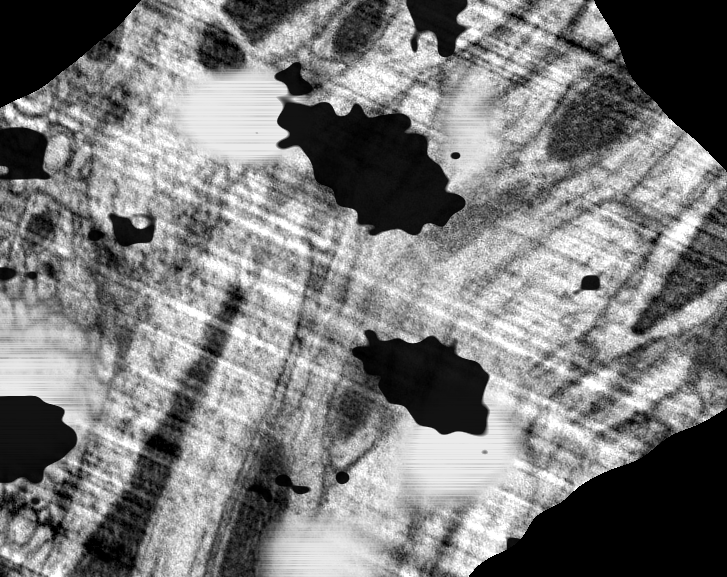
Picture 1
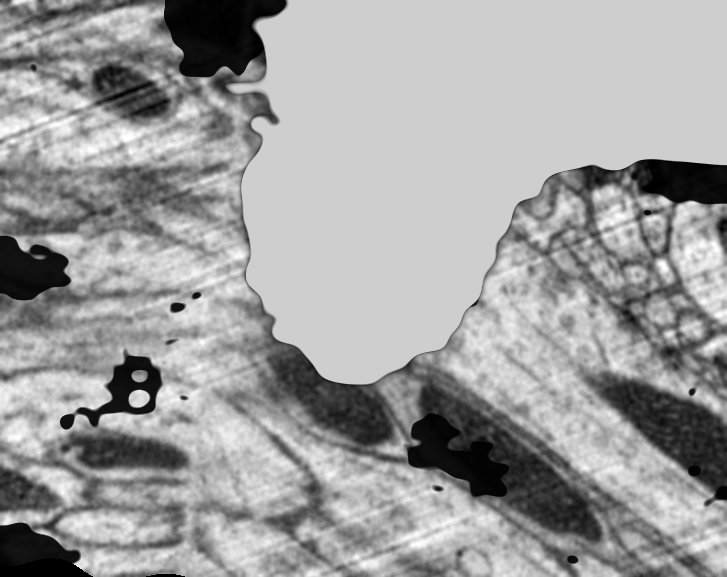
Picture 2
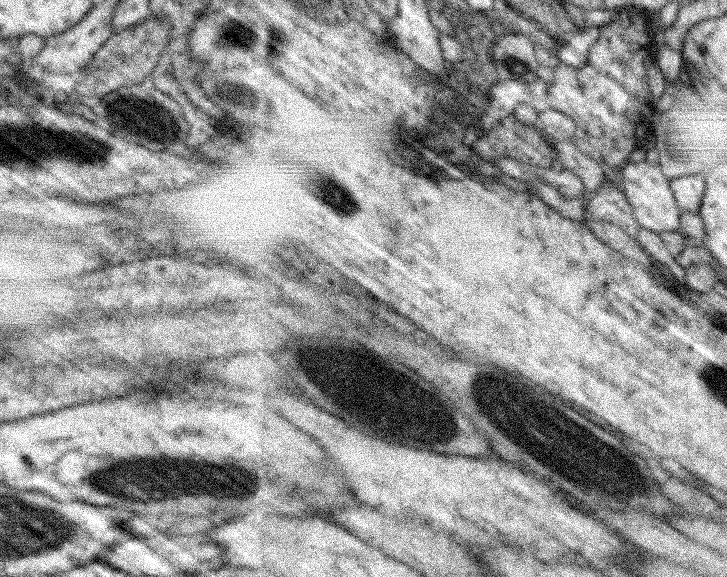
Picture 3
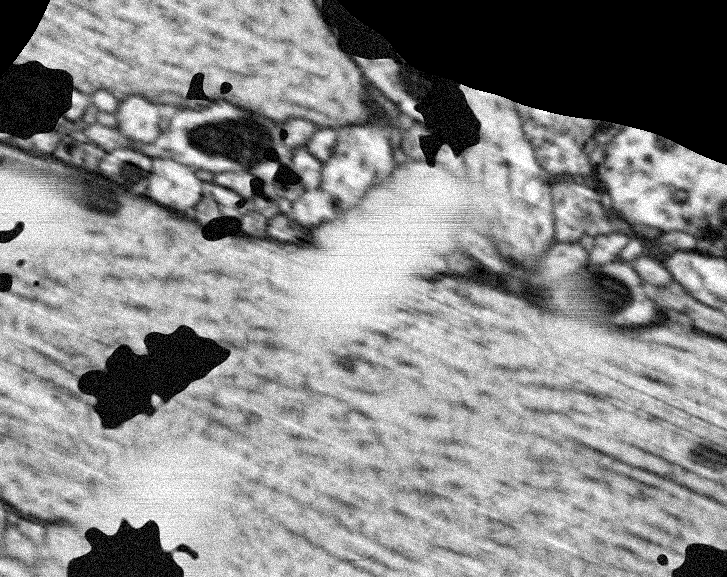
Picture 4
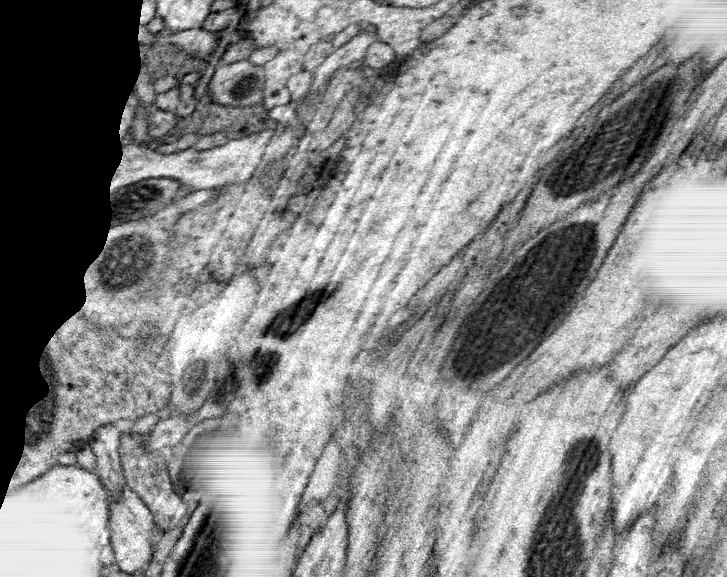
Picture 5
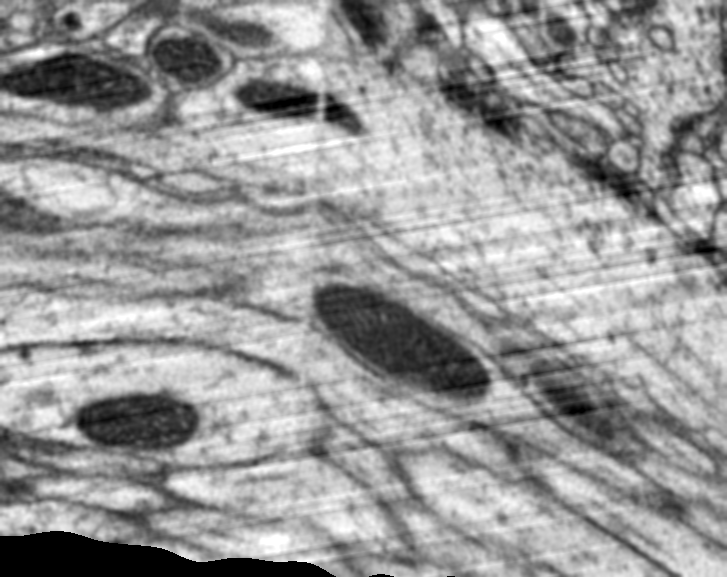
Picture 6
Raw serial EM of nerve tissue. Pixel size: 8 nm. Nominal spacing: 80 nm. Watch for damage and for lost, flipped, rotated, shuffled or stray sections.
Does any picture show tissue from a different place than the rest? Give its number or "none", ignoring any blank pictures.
4

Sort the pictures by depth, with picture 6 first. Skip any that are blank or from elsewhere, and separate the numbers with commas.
6, 5, 3, 2, 1

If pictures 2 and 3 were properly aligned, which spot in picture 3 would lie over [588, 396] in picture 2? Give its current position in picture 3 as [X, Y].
[644, 367]

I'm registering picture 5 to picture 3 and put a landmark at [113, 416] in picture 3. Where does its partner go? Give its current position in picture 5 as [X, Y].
[487, 554]

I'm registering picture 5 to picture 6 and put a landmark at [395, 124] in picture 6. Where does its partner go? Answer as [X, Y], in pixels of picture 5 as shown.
[304, 274]

